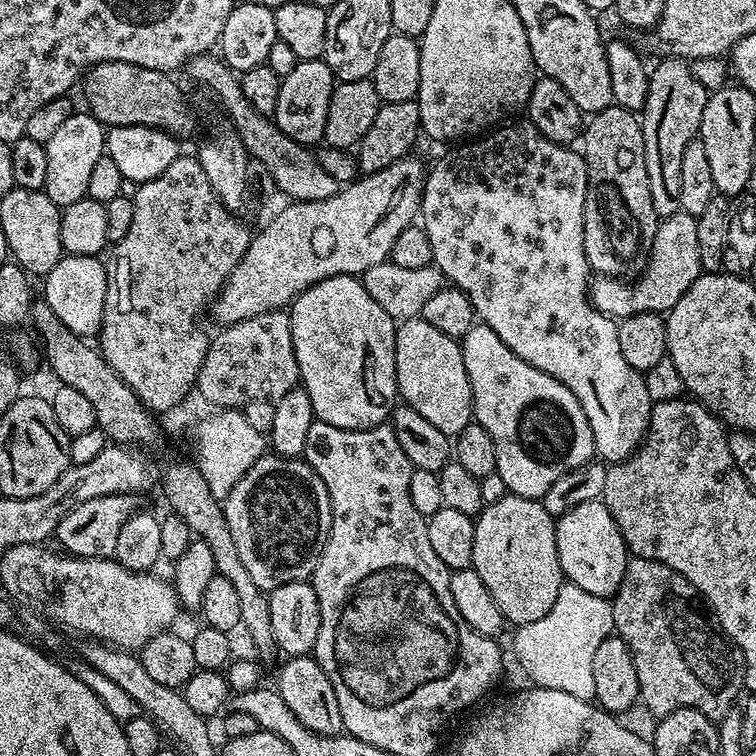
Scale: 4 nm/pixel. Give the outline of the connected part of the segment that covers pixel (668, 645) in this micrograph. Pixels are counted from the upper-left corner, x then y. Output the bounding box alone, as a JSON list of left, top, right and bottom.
[611,556,744,722]

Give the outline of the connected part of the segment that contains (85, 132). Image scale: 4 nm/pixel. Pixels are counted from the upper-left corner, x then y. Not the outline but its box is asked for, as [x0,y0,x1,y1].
[43,110,105,209]

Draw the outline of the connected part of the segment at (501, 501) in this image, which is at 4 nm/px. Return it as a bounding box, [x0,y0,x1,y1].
[471,495,565,625]

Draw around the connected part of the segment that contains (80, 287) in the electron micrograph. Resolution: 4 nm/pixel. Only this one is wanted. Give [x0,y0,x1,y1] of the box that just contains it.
[42,256,108,338]

